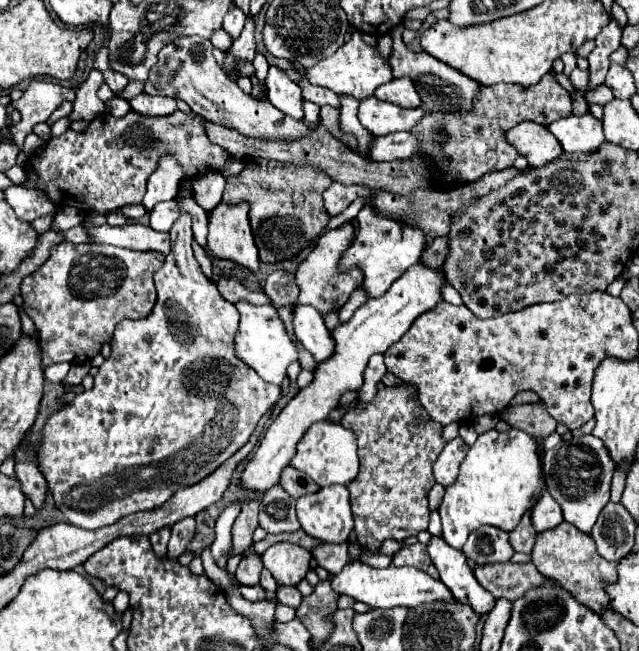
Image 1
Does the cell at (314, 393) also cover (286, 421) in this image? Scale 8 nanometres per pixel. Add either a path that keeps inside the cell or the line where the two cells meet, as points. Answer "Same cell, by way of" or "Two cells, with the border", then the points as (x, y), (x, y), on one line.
Same cell, by way of (303, 411)

